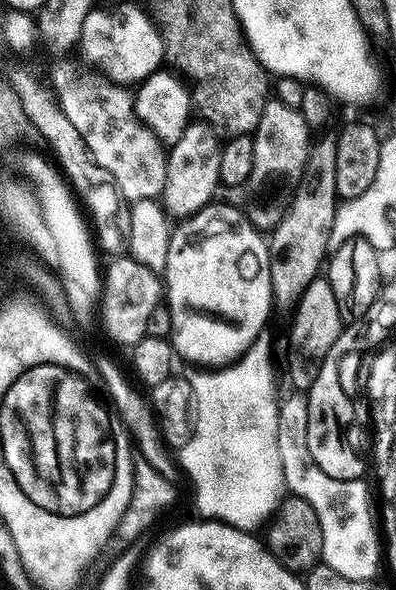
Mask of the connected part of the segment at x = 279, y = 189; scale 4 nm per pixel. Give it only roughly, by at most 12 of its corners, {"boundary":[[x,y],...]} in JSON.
{"boundary":[[268,100],[242,216],[274,231],[313,146],[298,109]]}

